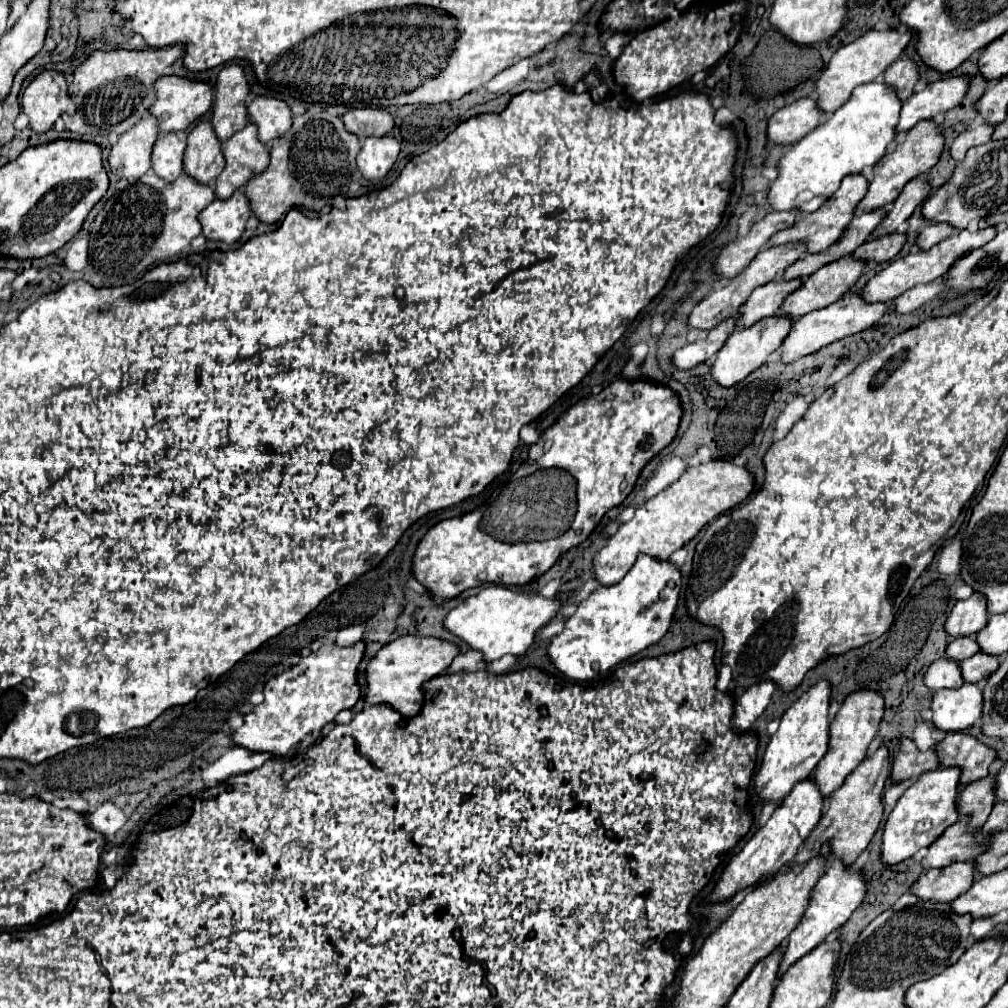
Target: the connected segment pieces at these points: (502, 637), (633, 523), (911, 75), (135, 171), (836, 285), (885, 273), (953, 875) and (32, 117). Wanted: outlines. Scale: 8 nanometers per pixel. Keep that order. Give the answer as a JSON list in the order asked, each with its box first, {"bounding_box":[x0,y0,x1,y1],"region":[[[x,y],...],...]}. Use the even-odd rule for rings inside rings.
[{"bounding_box":[443,584,561,664],"region":[[[491,584],[455,606],[443,620],[443,628],[467,644],[469,650],[481,652],[483,660],[489,664],[505,654],[523,656],[533,644],[537,632],[559,612],[559,608],[561,604],[555,598],[541,598],[537,594],[525,594]]]},{"bounding_box":[593,460,753,586],"region":[[[711,460],[707,464],[699,464],[693,468],[687,468],[677,482],[673,482],[669,488],[665,488],[663,492],[659,492],[655,498],[647,500],[641,508],[635,510],[635,516],[627,522],[621,524],[619,530],[609,538],[609,542],[595,554],[593,558],[593,574],[595,580],[601,586],[611,586],[617,580],[621,580],[631,564],[637,560],[639,554],[647,554],[655,560],[667,560],[675,550],[679,550],[683,544],[687,544],[705,524],[709,524],[715,516],[735,508],[737,504],[741,504],[753,490],[753,476],[747,468],[743,466],[735,466],[733,462],[725,462],[725,460]]]},{"bounding_box":[883,58,919,100],"region":[[[899,58],[895,60],[885,72],[883,72],[883,82],[895,90],[899,100],[907,100],[911,96],[913,86],[917,84],[919,74],[917,74],[917,66],[907,60],[907,58]]]},{"bounding_box":[109,116,159,180],"region":[[[153,116],[141,118],[133,128],[119,136],[119,142],[109,152],[111,170],[125,180],[139,178],[151,168],[151,148],[159,136]]]},{"bounding_box":[777,256,867,320],"region":[[[845,256],[843,260],[837,260],[837,262],[831,262],[827,264],[827,268],[821,268],[819,272],[811,274],[809,278],[805,278],[799,286],[799,290],[795,290],[793,294],[789,294],[785,298],[785,302],[779,306],[777,310],[777,316],[785,316],[789,320],[799,320],[801,316],[813,312],[813,310],[819,310],[819,308],[825,308],[829,304],[833,304],[835,300],[841,298],[841,294],[845,294],[847,290],[851,290],[851,286],[859,280],[861,276],[861,270],[865,268],[867,264],[863,264],[861,260],[853,260],[851,256]]]},{"bounding_box":[861,228,997,302],"region":[[[985,228],[985,230],[977,230],[977,232],[969,232],[969,230],[963,230],[963,232],[955,232],[951,234],[949,238],[941,240],[939,244],[935,244],[933,248],[929,250],[919,250],[919,252],[913,252],[913,254],[907,254],[905,258],[897,258],[893,260],[887,268],[883,268],[879,274],[875,274],[867,284],[865,288],[861,290],[861,298],[865,302],[891,302],[893,298],[901,296],[903,292],[907,292],[909,288],[915,288],[917,284],[927,284],[935,278],[941,278],[943,274],[947,274],[947,270],[965,254],[973,252],[975,248],[987,244],[993,236],[997,234],[995,228]]]},{"bounding_box":[909,862,971,902],"region":[[[959,862],[951,868],[941,868],[939,872],[931,870],[925,876],[921,874],[909,892],[917,896],[919,900],[931,900],[931,902],[951,902],[955,896],[961,896],[971,886],[971,864]]]},{"bounding_box":[21,70,75,134],"region":[[[55,70],[41,72],[29,84],[21,106],[29,116],[29,126],[35,134],[49,132],[61,114],[75,112],[75,104],[67,96],[67,78]]]}]

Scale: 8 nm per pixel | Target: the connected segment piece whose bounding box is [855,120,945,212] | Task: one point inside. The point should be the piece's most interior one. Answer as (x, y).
(923, 145)

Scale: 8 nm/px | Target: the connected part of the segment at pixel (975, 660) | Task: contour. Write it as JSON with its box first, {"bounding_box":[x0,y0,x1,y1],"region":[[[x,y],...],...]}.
{"bounding_box":[959,652,999,684],"region":[[[977,652],[975,656],[971,656],[971,658],[963,660],[963,664],[959,664],[963,682],[969,682],[969,684],[987,680],[987,676],[991,676],[991,672],[995,672],[997,666],[999,666],[997,656],[983,656],[981,652]]]}

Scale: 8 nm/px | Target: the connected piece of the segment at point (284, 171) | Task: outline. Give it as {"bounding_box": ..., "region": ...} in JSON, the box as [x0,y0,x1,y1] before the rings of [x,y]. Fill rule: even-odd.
{"bounding_box":[243,112,359,224],"region":[[[319,112],[315,116],[295,116],[291,130],[271,144],[269,168],[255,176],[255,180],[249,180],[249,184],[243,188],[251,204],[251,216],[255,216],[259,222],[275,224],[291,208],[319,214],[323,208],[331,206],[331,200],[337,194],[347,196],[349,186],[355,180],[353,176],[357,174],[357,152],[359,138],[347,132],[337,116],[327,112]]]}

